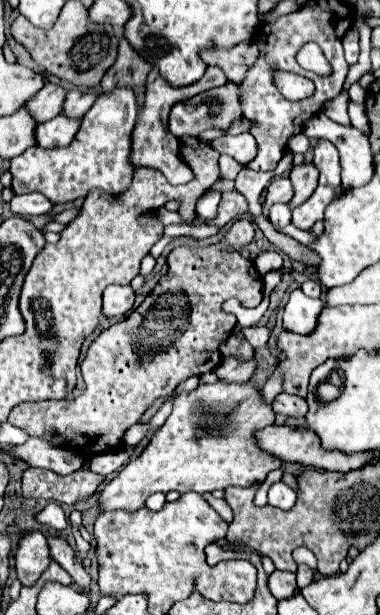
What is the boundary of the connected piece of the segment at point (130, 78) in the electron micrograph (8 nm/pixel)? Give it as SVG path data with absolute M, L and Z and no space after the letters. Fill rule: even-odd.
M121 38L117 62L105 72L101 80L101 90L111 92L113 88L131 88L137 96L137 106L141 108L141 100L145 94L145 80L149 72L151 72L151 64L147 64L145 60L139 60L139 56L131 52L131 46L127 44L127 40Z

